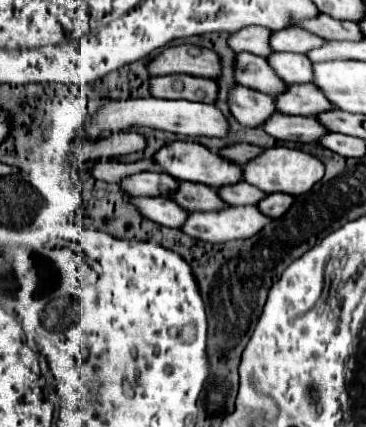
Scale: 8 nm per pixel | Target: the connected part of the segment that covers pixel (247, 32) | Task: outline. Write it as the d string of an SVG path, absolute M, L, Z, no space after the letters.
M246 26L228 36L228 46L234 52L252 52L258 56L268 56L272 50L268 48L270 30L264 26Z

